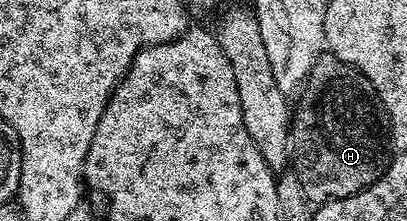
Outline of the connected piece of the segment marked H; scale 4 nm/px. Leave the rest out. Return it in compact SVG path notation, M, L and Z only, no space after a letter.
M331 53L321 54L316 63L310 69L308 79L304 83L304 89L298 96L298 102L295 104L294 114L292 116L292 145L291 145L291 166L294 168L294 174L298 177L298 181L302 185L302 193L306 193L306 197L312 204L319 205L326 201L334 201L342 197L350 197L354 193L358 193L362 189L366 189L370 185L374 185L374 181L378 181L382 177L382 173L388 168L390 162L390 139L386 134L386 116L384 108L380 106L380 98L376 96L374 85L370 85L370 81L356 67L352 67L348 63L342 62Z

